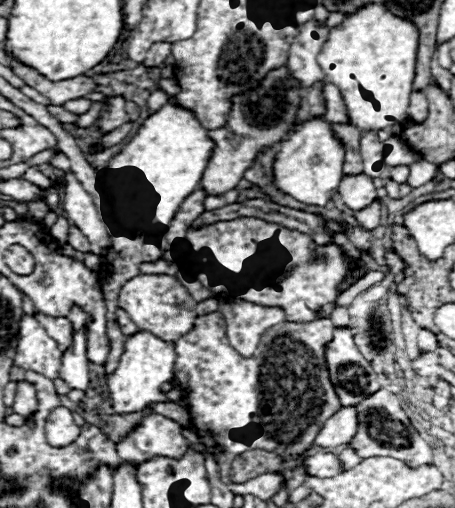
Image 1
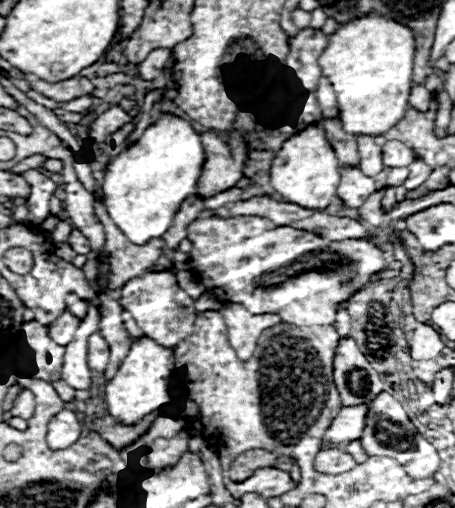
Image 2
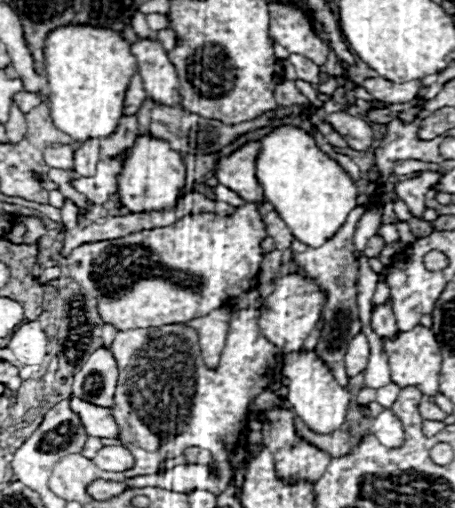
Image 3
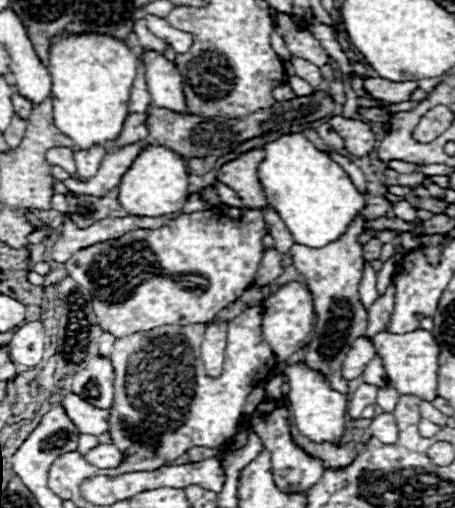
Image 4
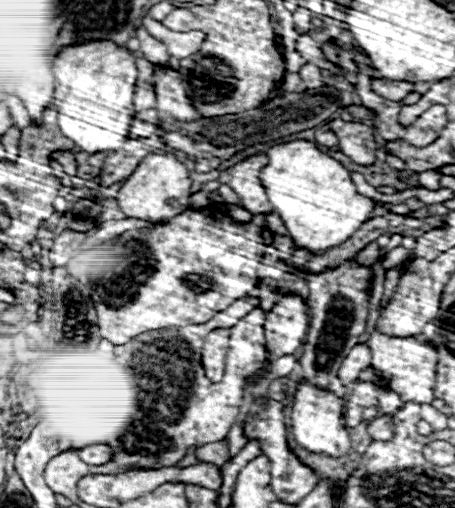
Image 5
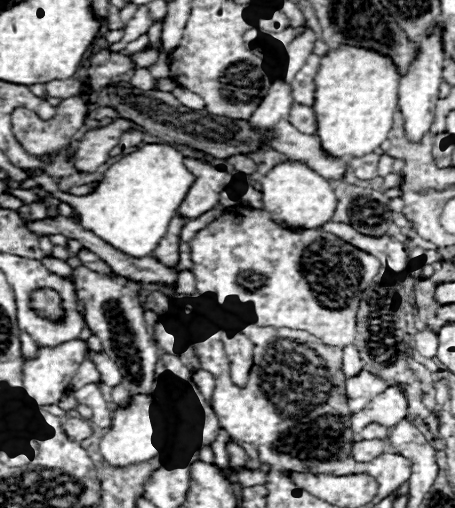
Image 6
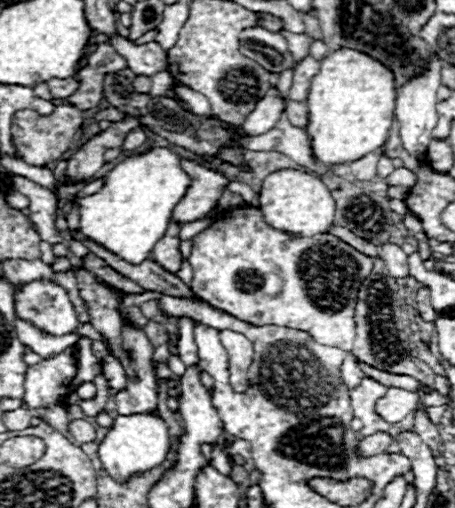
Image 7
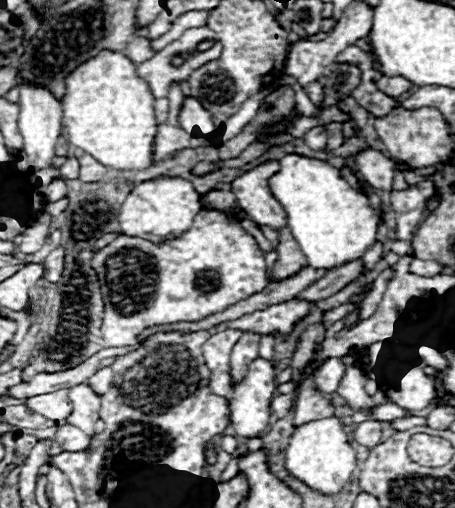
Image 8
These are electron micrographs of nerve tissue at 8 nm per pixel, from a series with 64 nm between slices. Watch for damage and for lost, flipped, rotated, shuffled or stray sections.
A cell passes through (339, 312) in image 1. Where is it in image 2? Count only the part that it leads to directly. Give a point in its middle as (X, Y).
(343, 325)

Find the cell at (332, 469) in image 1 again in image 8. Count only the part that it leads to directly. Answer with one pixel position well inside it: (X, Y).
(73, 440)

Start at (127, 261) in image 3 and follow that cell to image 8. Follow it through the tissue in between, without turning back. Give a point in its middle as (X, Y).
(214, 264)

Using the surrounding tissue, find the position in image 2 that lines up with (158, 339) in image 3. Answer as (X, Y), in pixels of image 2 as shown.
(296, 339)

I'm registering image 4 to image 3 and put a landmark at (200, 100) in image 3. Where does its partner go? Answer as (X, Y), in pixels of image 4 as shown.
(200, 100)

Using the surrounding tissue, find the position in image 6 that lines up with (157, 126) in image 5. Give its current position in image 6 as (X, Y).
(297, 126)

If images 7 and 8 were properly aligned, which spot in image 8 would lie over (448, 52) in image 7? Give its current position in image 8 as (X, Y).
(6, 52)

